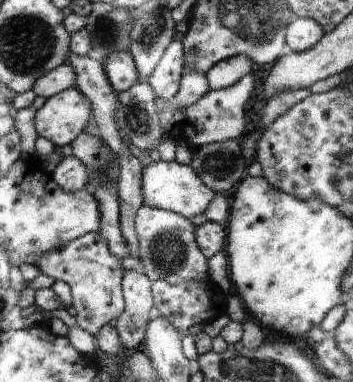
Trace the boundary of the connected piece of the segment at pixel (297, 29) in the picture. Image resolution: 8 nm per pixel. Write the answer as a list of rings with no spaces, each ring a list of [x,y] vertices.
[[[299,18],[297,23],[292,22],[287,29],[286,41],[292,53],[310,51],[325,37],[321,25],[313,19]]]

